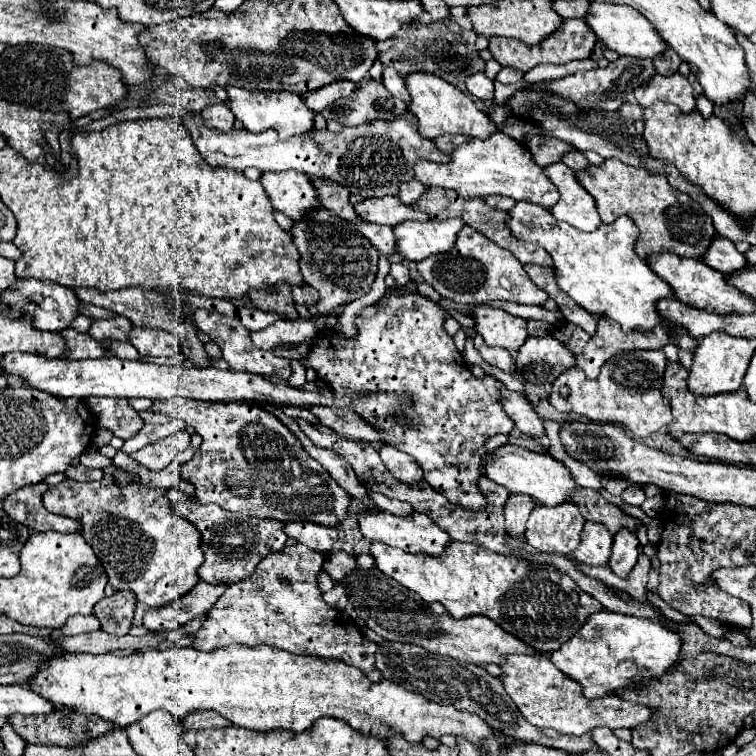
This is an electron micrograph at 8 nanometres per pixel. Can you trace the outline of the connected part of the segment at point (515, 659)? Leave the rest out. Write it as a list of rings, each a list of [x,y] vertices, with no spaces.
[[[508,655],[506,663],[500,665],[502,675],[500,681],[508,691],[510,699],[516,703],[522,717],[534,727],[546,729],[552,727],[564,735],[582,735],[600,725],[608,729],[634,729],[650,717],[650,709],[640,703],[628,703],[618,695],[610,693],[596,699],[586,699],[582,695],[582,687],[568,679],[554,663],[542,655]]]

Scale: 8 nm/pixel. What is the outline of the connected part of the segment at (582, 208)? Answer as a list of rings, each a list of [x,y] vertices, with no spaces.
[[[558,161],[544,167],[544,173],[560,193],[558,203],[550,207],[550,213],[558,221],[570,223],[580,231],[594,231],[602,221],[596,211],[594,199],[578,183],[578,179],[574,177],[574,171],[566,167],[562,161]]]

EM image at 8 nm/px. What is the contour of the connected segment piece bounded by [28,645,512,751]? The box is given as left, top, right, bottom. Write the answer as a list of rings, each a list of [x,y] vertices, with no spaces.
[[[230,645],[224,649],[216,649],[212,653],[198,651],[194,647],[172,647],[172,649],[148,649],[148,651],[134,651],[126,657],[118,657],[112,653],[104,655],[90,655],[90,653],[60,653],[52,659],[46,659],[38,671],[30,677],[28,687],[42,695],[46,701],[54,705],[54,711],[74,711],[80,715],[98,715],[104,721],[112,721],[118,727],[128,727],[136,719],[164,709],[170,711],[176,721],[182,721],[188,713],[198,709],[212,709],[224,715],[230,723],[238,727],[246,727],[252,731],[272,731],[272,729],[286,729],[286,731],[304,731],[312,727],[312,723],[320,717],[336,717],[344,719],[352,729],[366,733],[366,735],[380,735],[380,739],[388,739],[388,735],[404,735],[410,743],[420,743],[422,737],[442,737],[442,735],[460,735],[468,741],[474,741],[482,751],[484,747],[480,741],[484,737],[498,737],[500,743],[510,743],[512,739],[504,739],[504,735],[496,735],[496,731],[488,731],[476,715],[460,713],[454,707],[438,705],[422,695],[406,691],[398,683],[392,681],[378,681],[372,683],[360,669],[350,667],[340,661],[320,659],[320,657],[304,657],[286,653],[274,647],[240,647]]]

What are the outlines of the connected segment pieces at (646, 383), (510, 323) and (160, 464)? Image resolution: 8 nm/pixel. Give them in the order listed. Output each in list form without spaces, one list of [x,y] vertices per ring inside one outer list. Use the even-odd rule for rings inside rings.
[[[664,351],[618,353],[608,363],[604,363],[600,377],[594,381],[586,379],[584,371],[578,371],[578,367],[570,367],[562,371],[552,383],[552,393],[548,401],[558,411],[574,411],[596,423],[616,423],[630,431],[632,437],[646,439],[662,425],[668,425],[672,419],[670,399],[658,387],[664,381],[664,367]],[[562,387],[566,389],[562,391]]]
[[[476,305],[472,309],[472,321],[476,325],[476,333],[480,333],[490,347],[516,351],[524,345],[524,339],[528,337],[526,321],[506,313],[504,309]]]
[[[182,429],[176,435],[150,443],[148,447],[136,451],[130,457],[148,471],[160,471],[160,469],[168,467],[176,459],[176,455],[180,455],[188,447],[190,447],[190,433],[186,429]]]

